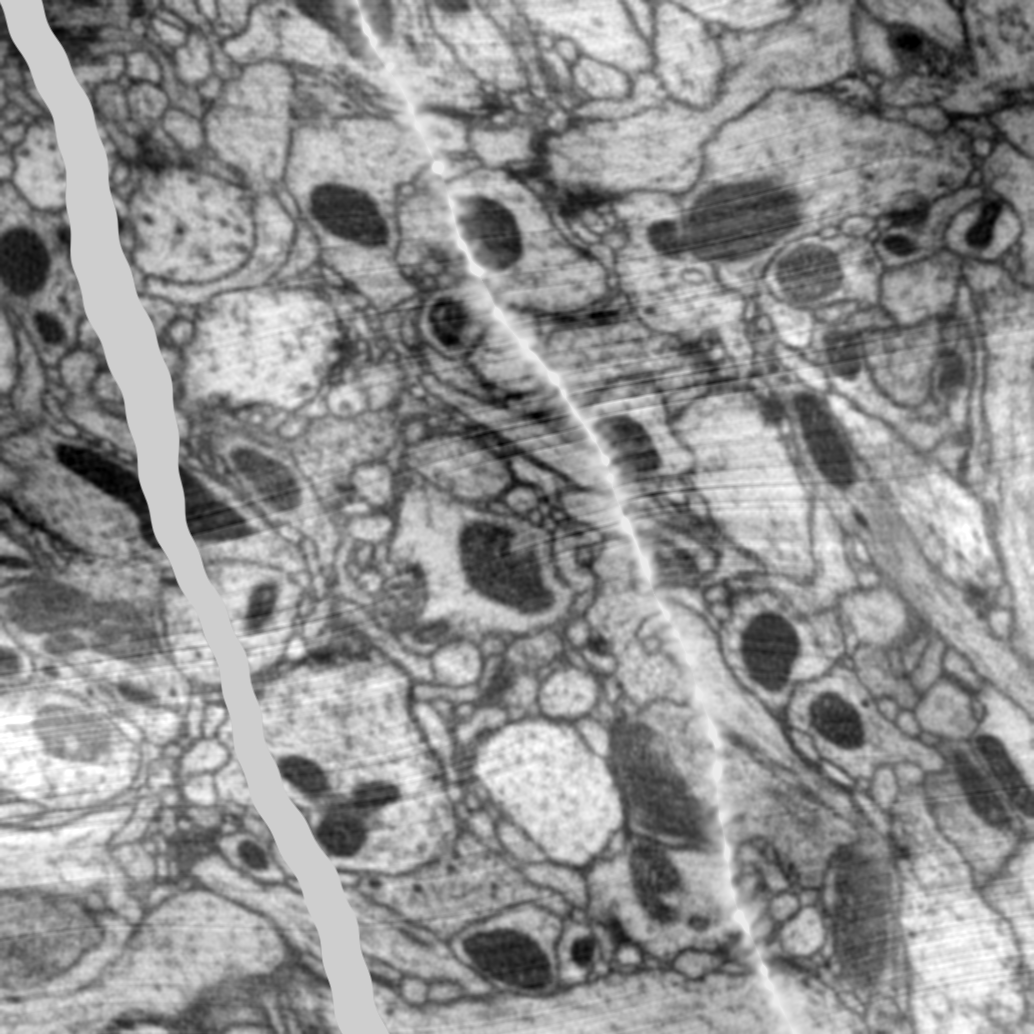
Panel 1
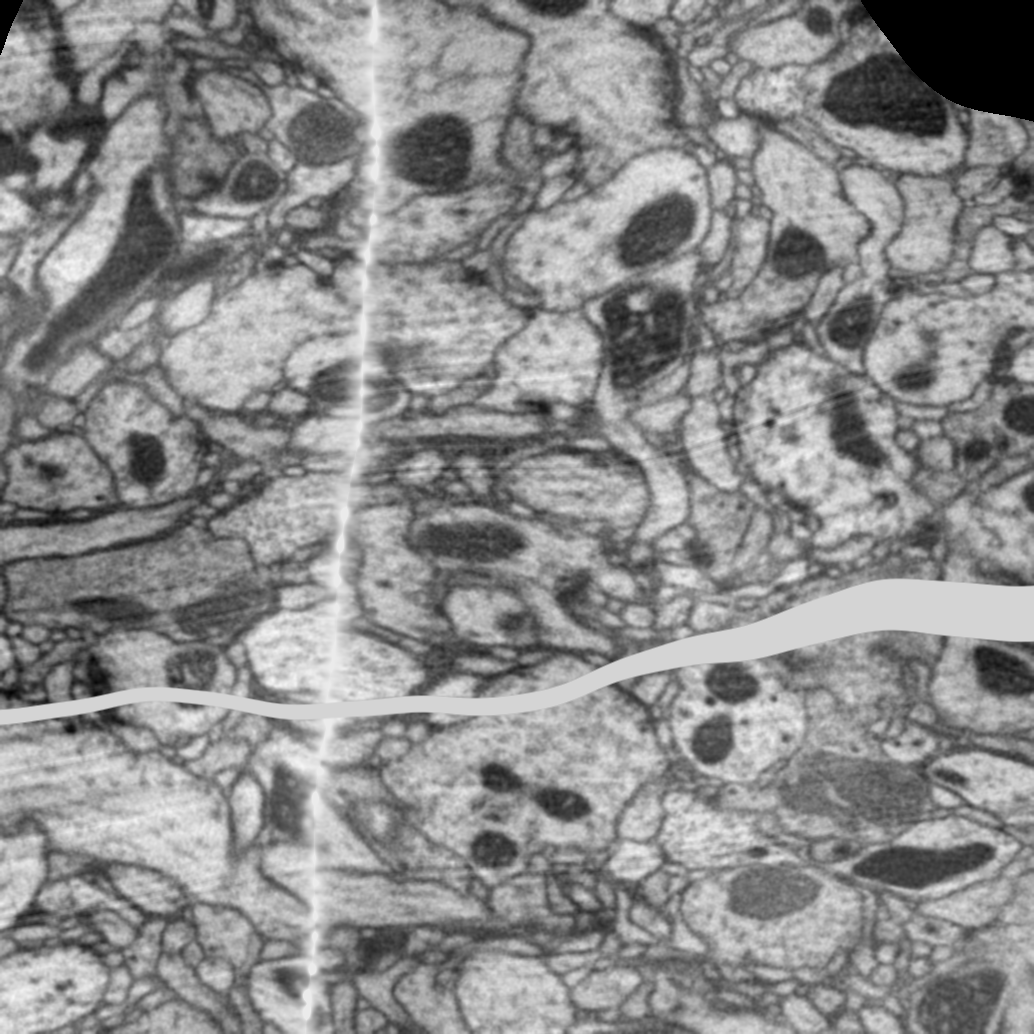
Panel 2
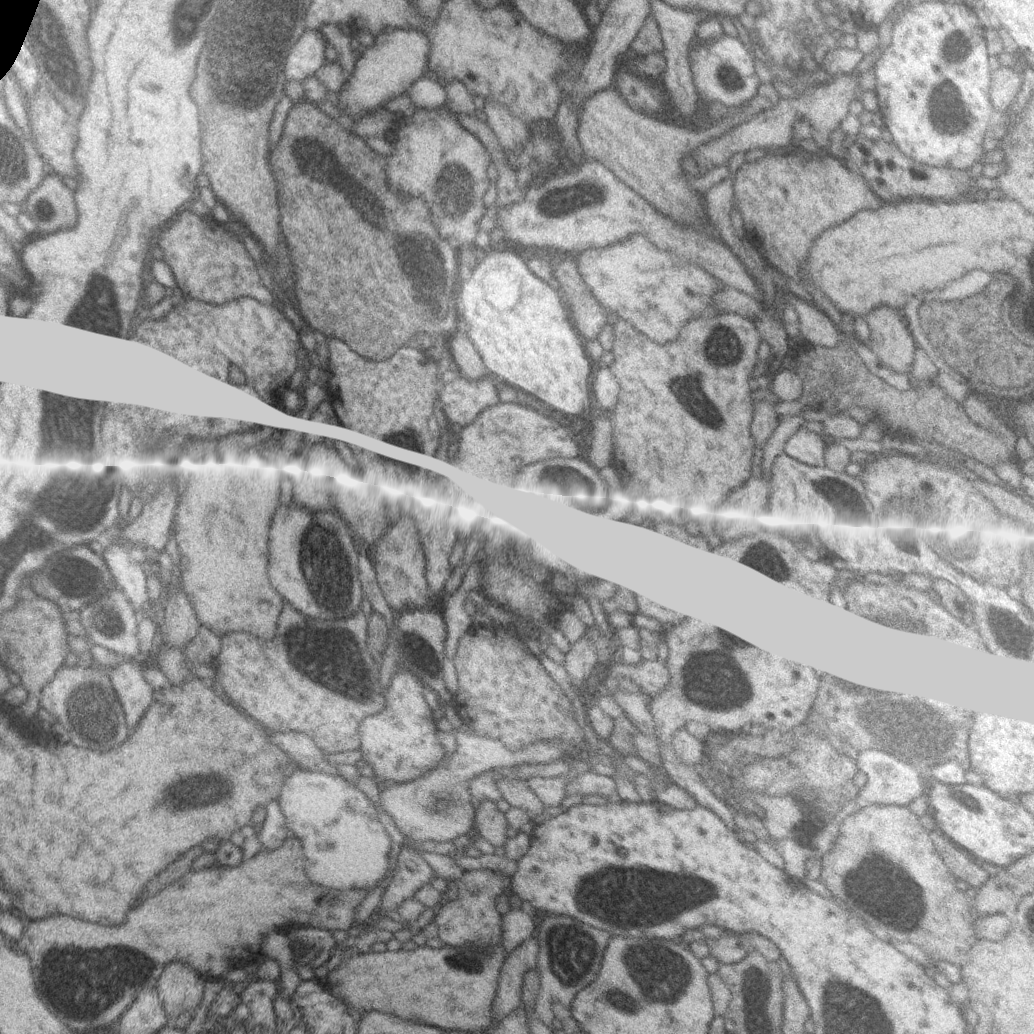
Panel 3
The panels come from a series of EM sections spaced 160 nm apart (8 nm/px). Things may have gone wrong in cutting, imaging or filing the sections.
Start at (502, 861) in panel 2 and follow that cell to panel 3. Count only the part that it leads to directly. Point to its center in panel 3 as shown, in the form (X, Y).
(663, 449)

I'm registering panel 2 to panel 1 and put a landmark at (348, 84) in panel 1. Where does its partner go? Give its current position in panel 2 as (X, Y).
(858, 159)

